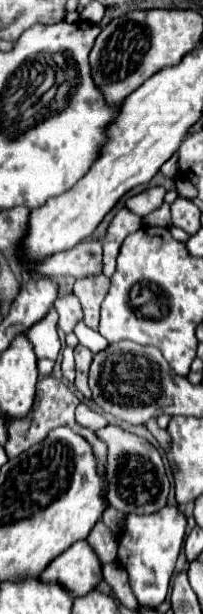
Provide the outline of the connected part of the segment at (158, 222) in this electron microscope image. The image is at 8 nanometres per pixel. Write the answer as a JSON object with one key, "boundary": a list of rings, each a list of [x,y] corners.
{"boundary":[[[163,203],[160,208],[144,217],[143,223],[148,226],[170,227],[172,225],[170,205]]]}

